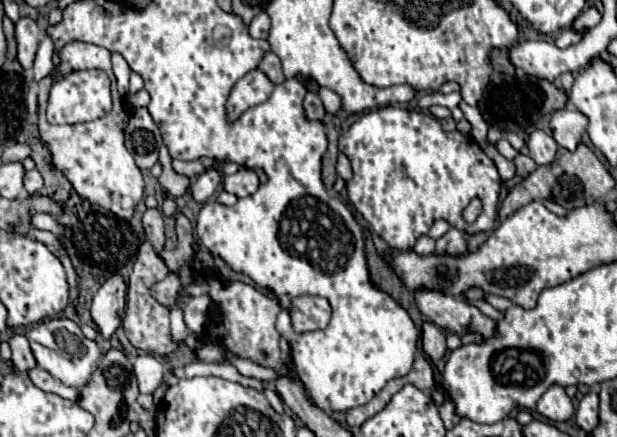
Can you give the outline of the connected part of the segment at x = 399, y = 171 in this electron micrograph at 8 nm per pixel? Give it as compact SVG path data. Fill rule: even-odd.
M383 107L365 113L339 139L339 149L349 157L353 167L353 177L347 181L349 201L353 203L357 213L367 221L367 225L393 249L413 249L415 239L425 235L437 219L445 219L449 221L449 225L469 235L477 231L487 231L495 223L501 183L493 159L489 159L469 135L463 135L459 131L443 131L439 119L435 119L433 115L423 115L419 111L407 111L397 107ZM465 197L479 197L483 201L483 213L473 225L465 223L461 217Z

